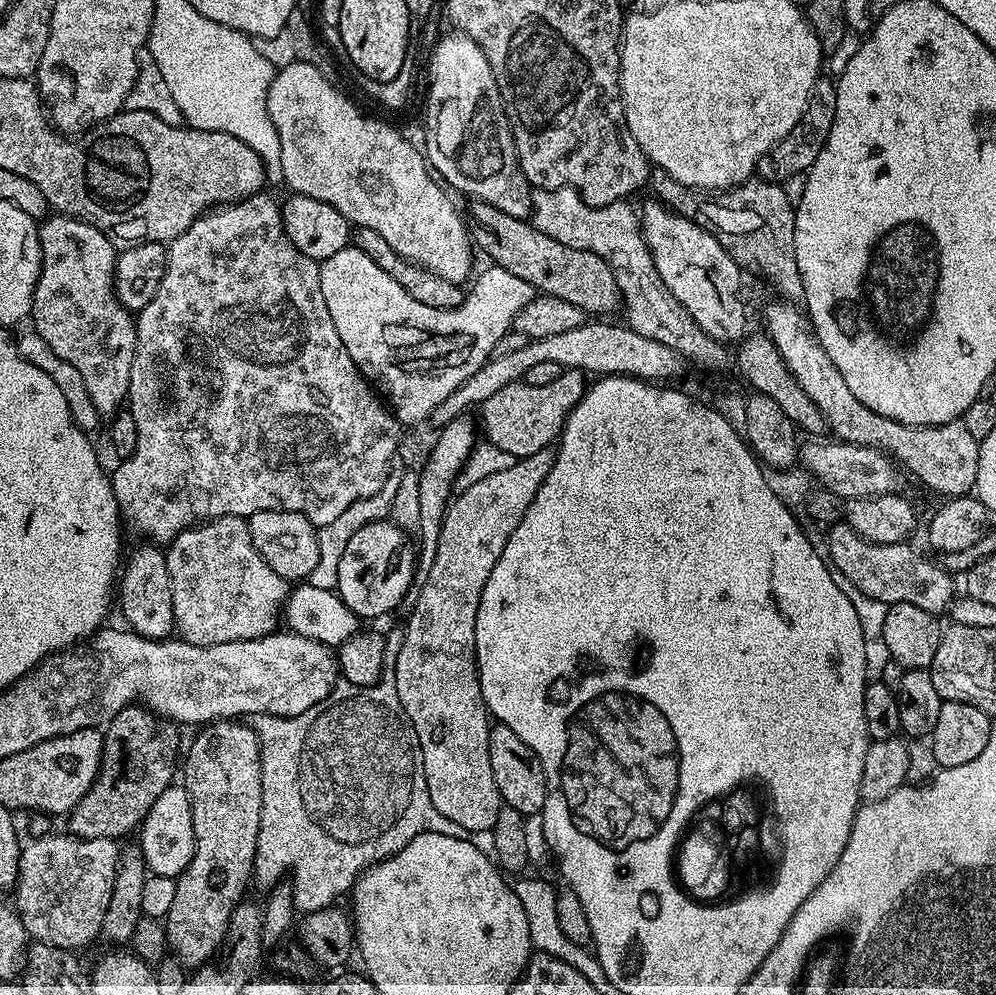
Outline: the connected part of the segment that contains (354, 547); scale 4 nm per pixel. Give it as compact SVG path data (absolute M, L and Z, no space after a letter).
M372 520L361 528L352 528L346 550L342 550L342 562L338 562L338 582L335 591L357 616L372 620L392 612L404 600L408 587L413 587L413 561L400 557L400 543L405 533L399 523L388 520Z

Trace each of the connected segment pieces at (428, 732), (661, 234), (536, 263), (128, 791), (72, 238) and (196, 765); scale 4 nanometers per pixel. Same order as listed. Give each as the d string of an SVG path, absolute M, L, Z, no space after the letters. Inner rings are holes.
M551 447L543 448L538 454L521 456L506 470L483 478L448 504L438 538L437 556L425 584L416 592L416 605L412 608L408 629L403 629L400 648L394 653L396 697L420 743L430 802L434 802L434 810L438 810L438 814L446 814L450 822L460 825L468 834L491 832L502 807L498 782L494 782L494 770L490 770L490 713L482 698L480 675L476 673L478 606L486 578L490 578L490 570L494 570L498 558L502 558L502 550L506 550L510 534L518 530L518 522L522 522L526 510L530 510L530 502L534 502L542 482L546 482L553 459Z
M651 202L639 213L640 227L644 233L644 240L648 243L648 251L652 253L652 261L660 280L665 283L675 298L693 316L694 322L711 339L728 346L733 342L744 339L744 300L740 297L740 275L742 269L730 258L729 252L723 248L716 238L706 230L699 228L692 220L685 216L678 216L675 212L664 207L659 202Z
M473 199L470 206L468 208L467 215L470 217L472 215L472 220L476 225L471 225L470 228L470 236L471 239L474 241L475 247L477 249L480 248L482 251L485 252L486 255L489 256L491 263L495 265L495 267L501 268L502 270L510 270L510 274L514 274L517 278L522 278L522 282L530 282L533 286L533 289L537 293L543 294L545 296L553 296L554 298L562 298L563 301L566 302L574 302L576 306L581 308L585 314L591 314L592 312L594 315L593 317L596 318L604 318L607 312L612 312L617 307L618 309L621 307L621 294L620 294L620 287L618 286L618 282L616 281L616 276L612 272L611 266L609 266L605 260L602 258L598 258L598 254L594 254L593 252L583 252L582 250L578 250L577 248L571 248L570 246L566 246L562 242L558 242L554 238L550 238L550 234L542 234L542 230L538 230L535 224L529 222L527 219L520 219L518 217L511 217L510 214L506 214L503 212L502 209L496 209L495 206L492 204L486 203L486 201L482 201L480 199Z
M143 706L123 708L103 729L104 753L92 788L66 817L67 831L77 840L106 838L119 841L139 829L150 806L174 782L182 756L180 732L173 721Z
M63 214L49 215L39 225L39 230L40 277L32 295L31 327L43 338L46 346L62 358L62 362L70 362L70 366L82 374L82 386L86 386L86 394L90 394L90 402L94 402L97 413L115 413L128 398L130 366L134 362L136 345L136 321L133 313L116 296L114 277L118 252L112 249L114 241L85 220Z
M231 719L203 725L197 732L200 733L193 738L189 748L187 745L186 755L182 760L182 787L190 794L196 849L190 866L176 880L174 902L170 902L170 910L162 920L164 931L168 934L169 949L188 970L207 965L225 943L230 918L245 899L244 891L248 884L250 888L252 859L256 856L258 826L262 814L260 743L254 730L247 723Z

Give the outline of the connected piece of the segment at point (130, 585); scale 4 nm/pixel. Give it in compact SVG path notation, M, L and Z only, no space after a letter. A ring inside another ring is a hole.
M144 543L148 544L138 545L129 556L127 553L126 565L118 582L118 604L120 600L120 612L125 620L123 623L131 631L147 640L167 640L173 635L176 619L174 598L170 594L170 570L166 566L166 552L155 543Z

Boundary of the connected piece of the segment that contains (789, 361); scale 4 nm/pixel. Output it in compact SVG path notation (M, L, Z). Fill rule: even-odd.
M776 302L780 304L768 304L764 308L764 326L763 328L767 335L771 336L772 341L776 343L776 348L782 354L784 358L784 364L787 365L790 370L790 374L795 377L796 381L800 386L802 386L802 390L806 393L809 398L814 402L816 406L818 406L818 410L822 410L822 414L824 415L824 419L828 421L828 427L830 429L831 435L837 441L843 442L845 444L861 444L862 446L866 446L867 448L873 447L881 450L887 450L890 453L891 459L895 461L897 465L902 466L905 464L906 467L909 468L910 471L913 472L914 475L918 476L925 484L926 487L929 488L932 492L937 492L940 495L940 498L951 498L954 496L967 496L969 493L973 491L976 487L976 479L978 478L978 454L980 453L980 441L974 438L974 434L970 434L970 430L965 426L963 419L951 420L950 422L946 422L945 424L900 424L897 420L891 420L888 416L877 416L876 413L870 411L866 406L862 406L858 402L858 398L854 398L854 394L850 394L850 386L846 386L846 382L844 379L840 377L838 374L838 370L834 366L834 362L830 362L830 358L826 354L826 350L823 346L821 346L820 341L816 339L815 335L810 331L809 328L809 319L798 309L797 305L792 302Z

